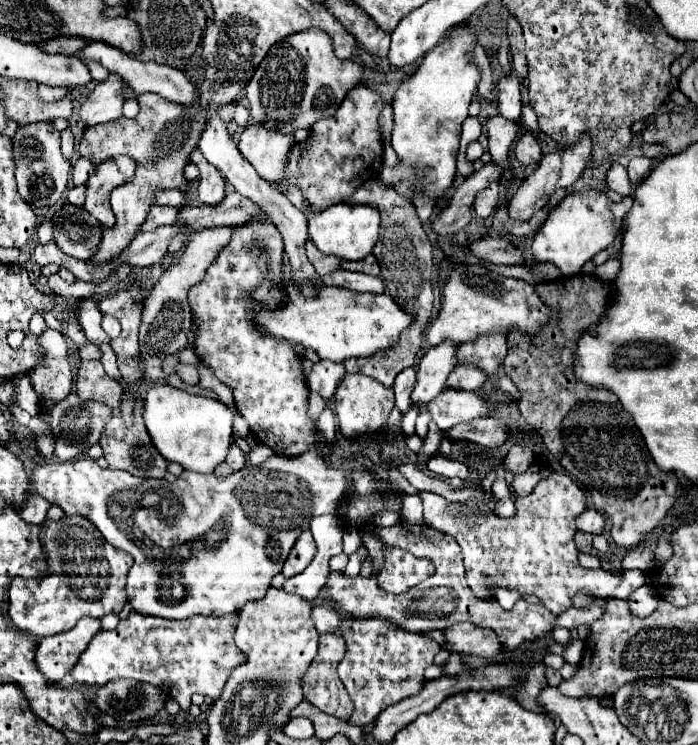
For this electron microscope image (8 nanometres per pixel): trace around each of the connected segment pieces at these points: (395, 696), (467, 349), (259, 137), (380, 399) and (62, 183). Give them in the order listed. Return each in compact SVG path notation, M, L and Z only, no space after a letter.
M341 615L339 633L347 643L347 653L339 661L339 679L343 681L345 689L353 693L355 705L355 711L347 723L353 723L357 727L375 723L385 707L419 693L425 681L423 671L433 663L435 655L441 649L439 643L435 643L427 635L407 633L397 629L395 625L375 619L355 621L347 615Z
M503 333L481 335L481 337L477 337L477 341L469 341L469 343L461 345L461 349L457 349L459 363L463 363L463 361L475 363L489 377L497 373L505 355L507 355L507 341L505 341Z
M249 125L241 133L237 147L265 181L281 183L293 143L293 135L281 135L259 125Z
M353 373L345 375L337 387L337 393L333 397L335 403L335 415L339 419L339 431L343 437L367 437L367 435L381 435L381 431L387 427L389 413L395 405L393 389L387 389L379 381L363 375Z
M33 123L19 127L13 137L13 159L17 161L17 191L23 199L29 201L29 205L33 207L47 207L57 203L57 199L67 189L71 171L71 163L61 155L59 149L59 131L55 131L51 123Z

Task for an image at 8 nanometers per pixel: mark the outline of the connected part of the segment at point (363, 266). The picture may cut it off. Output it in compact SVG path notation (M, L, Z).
M369 253L369 257L365 257L361 261L341 261L341 267L347 271L361 271L361 273L369 273L369 275L379 275L379 263L373 253Z

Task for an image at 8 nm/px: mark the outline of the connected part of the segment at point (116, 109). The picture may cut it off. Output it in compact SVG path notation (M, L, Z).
M111 75L107 81L97 83L97 87L81 103L79 121L85 127L91 127L119 119L125 103L121 87L123 87L123 79L119 75Z

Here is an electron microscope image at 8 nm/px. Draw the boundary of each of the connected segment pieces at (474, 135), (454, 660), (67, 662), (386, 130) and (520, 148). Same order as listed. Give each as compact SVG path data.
M467 117L467 121L463 123L463 135L461 135L461 145L467 147L469 141L479 139L481 135L481 123L477 117Z
M451 655L449 657L449 661L443 665L443 675L457 675L461 669L467 669L463 663L461 663L461 659L459 659L459 655Z
M85 617L69 633L57 633L41 639L35 651L35 663L45 679L51 683L61 681L97 631L101 631L101 623Z
M387 103L381 113L379 113L379 125L381 125L381 135L383 135L383 145L385 149L391 149L389 141L391 141L391 131L393 131L393 109L391 103Z
M525 135L519 139L517 147L515 147L515 155L517 161L527 165L527 167L535 167L541 161L541 143L533 137L533 135Z

